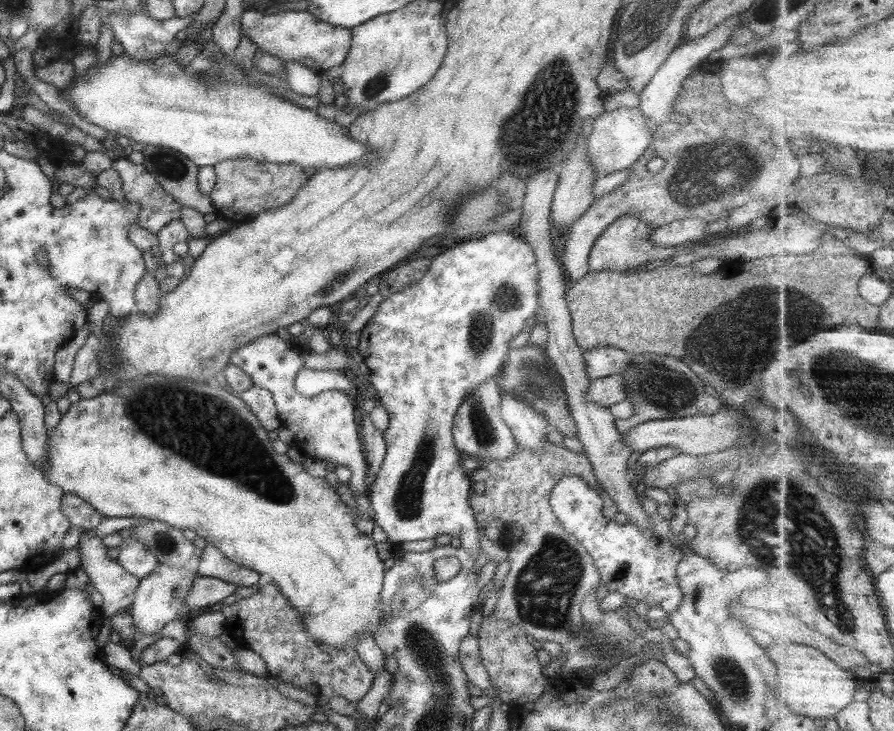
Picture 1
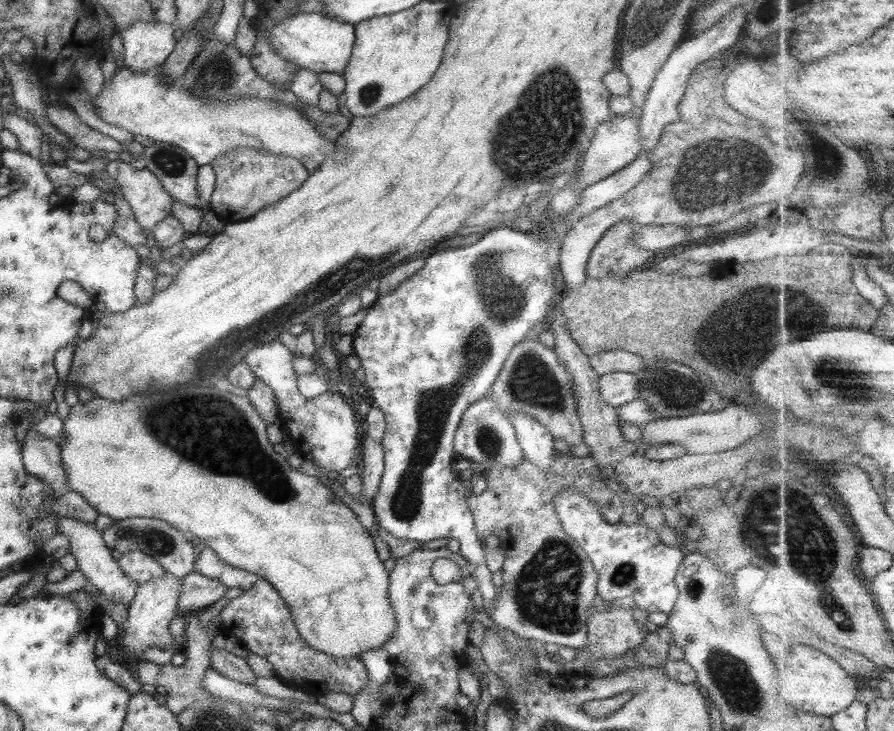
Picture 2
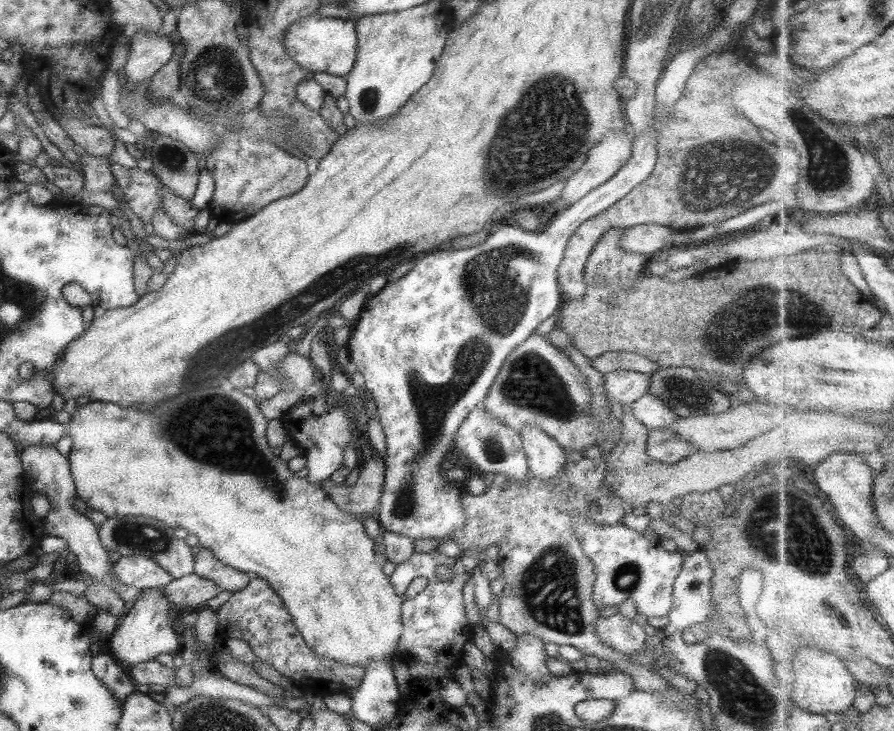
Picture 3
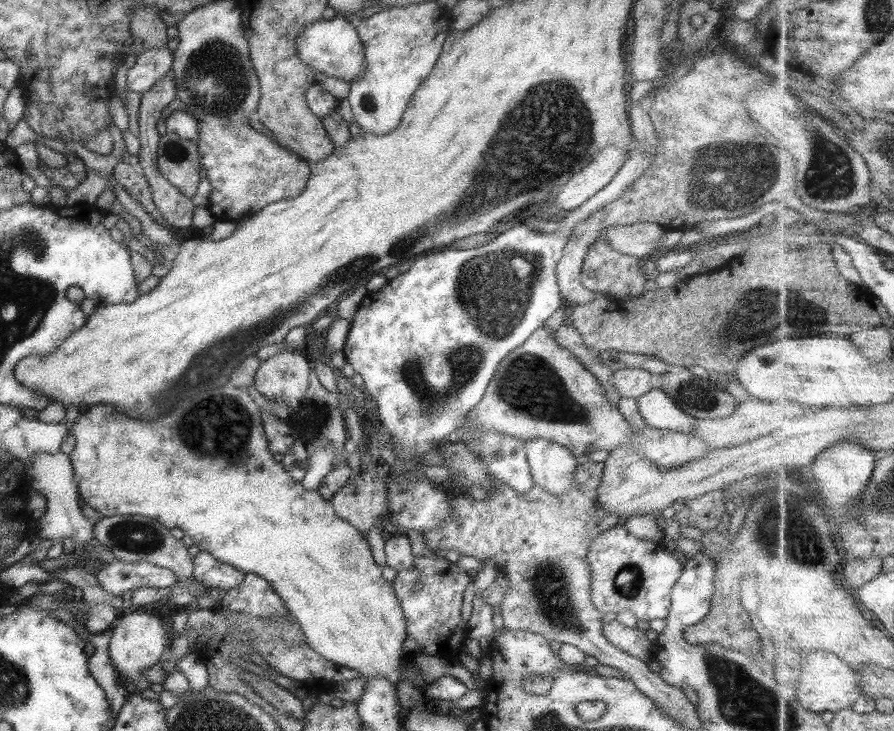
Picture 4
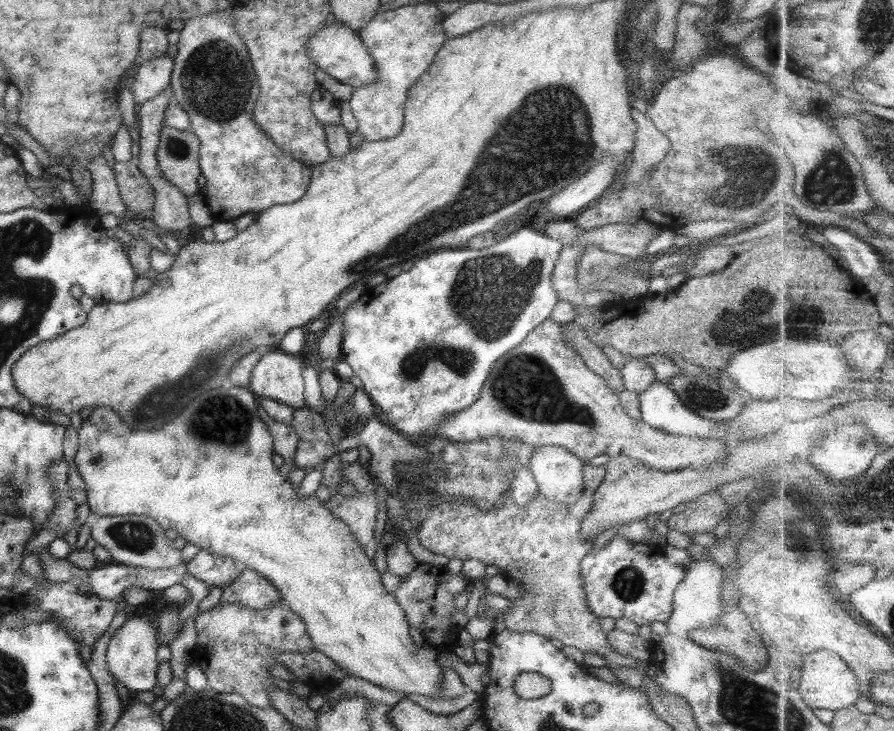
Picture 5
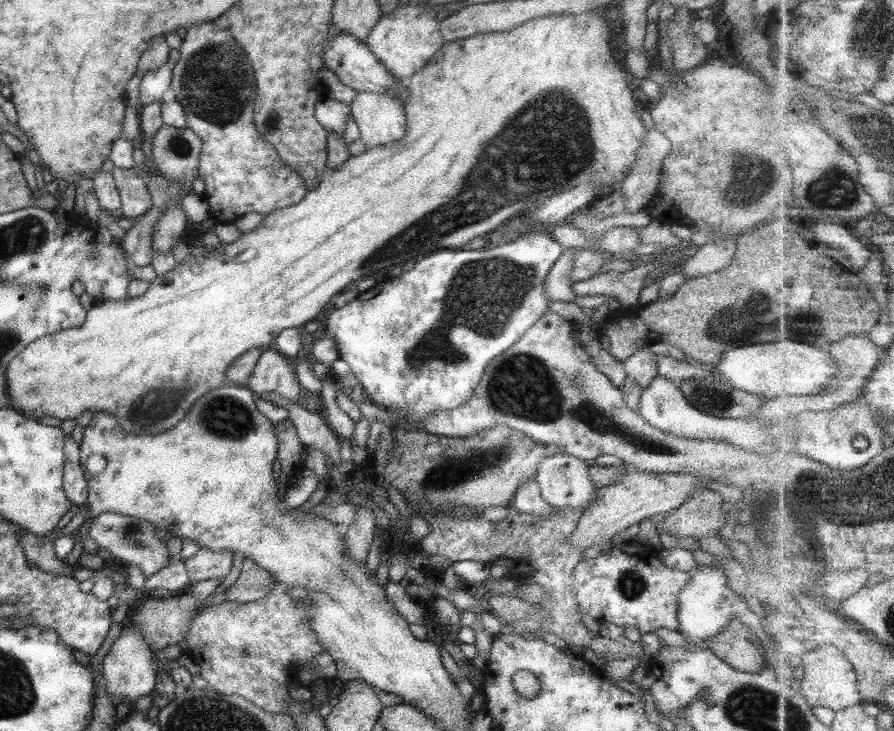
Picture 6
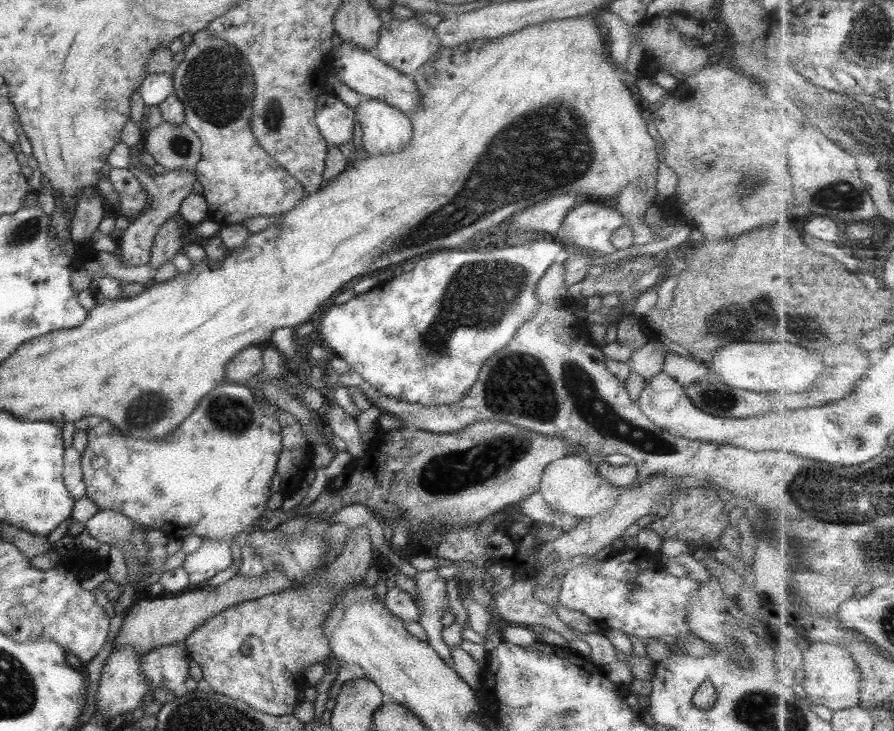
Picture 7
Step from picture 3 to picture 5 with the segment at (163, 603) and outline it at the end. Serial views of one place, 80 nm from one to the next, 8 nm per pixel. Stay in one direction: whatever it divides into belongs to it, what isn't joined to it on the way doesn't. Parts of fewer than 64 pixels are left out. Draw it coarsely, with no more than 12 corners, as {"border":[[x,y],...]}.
{"border":[[125,620],[104,654],[113,683],[157,684],[152,621]]}

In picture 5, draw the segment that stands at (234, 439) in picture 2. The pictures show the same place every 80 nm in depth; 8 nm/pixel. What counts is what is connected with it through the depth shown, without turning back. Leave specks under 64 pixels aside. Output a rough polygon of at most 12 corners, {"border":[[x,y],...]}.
{"border":[[240,386],[159,430],[95,407],[74,466],[265,577],[347,677],[436,698],[369,549],[271,462]]}

